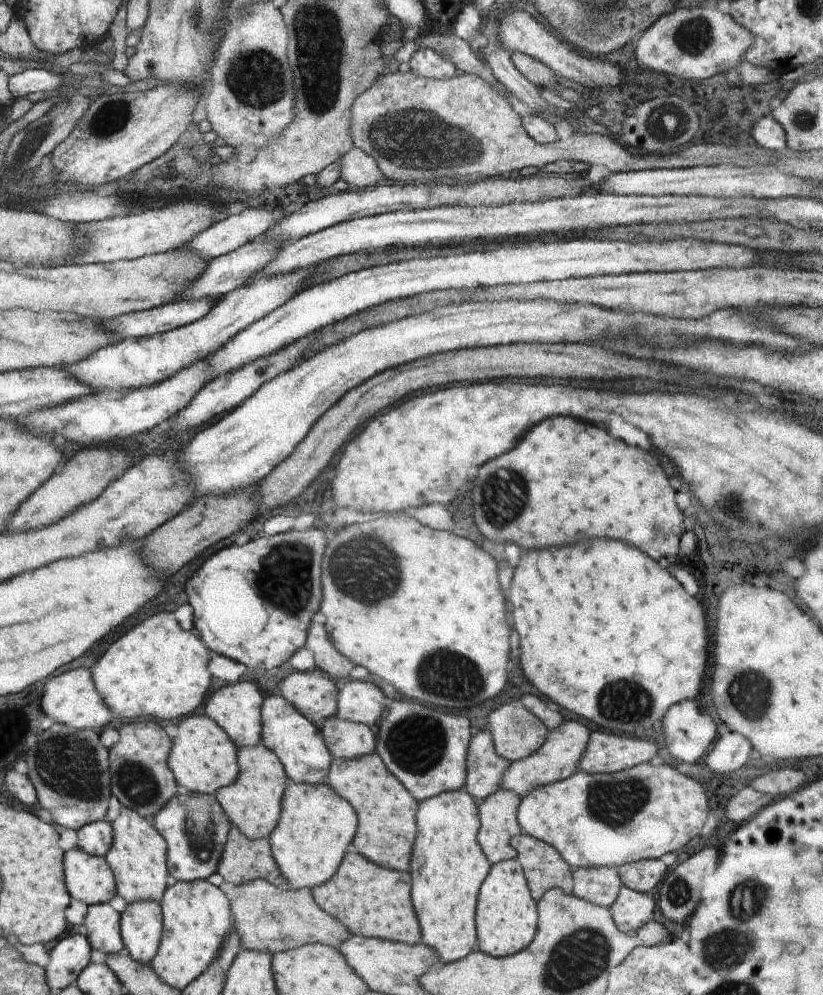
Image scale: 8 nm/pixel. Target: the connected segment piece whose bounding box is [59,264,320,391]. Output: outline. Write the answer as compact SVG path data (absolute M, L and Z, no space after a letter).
M312 264L308 268L296 269L286 274L270 274L262 278L250 279L236 290L230 291L216 303L216 306L200 320L181 326L162 334L153 334L144 338L125 338L108 348L94 352L89 359L78 364L59 366L68 374L72 374L78 382L86 382L86 386L102 388L102 390L116 391L126 388L148 388L160 384L174 376L176 372L192 366L194 362L204 360L206 356L222 348L238 332L248 328L260 318L270 314L272 310L280 308L294 296L298 296L306 287L316 285L312 274L320 264Z

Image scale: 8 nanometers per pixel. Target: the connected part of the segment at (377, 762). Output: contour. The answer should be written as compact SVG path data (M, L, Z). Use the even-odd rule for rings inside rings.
M376 751L354 758L354 760L333 757L330 768L326 772L325 783L342 796L346 802L355 808L357 816L357 832L350 844L351 849L361 854L378 866L408 873L410 868L410 854L414 840L416 840L416 812L419 802L404 788L403 784L391 773Z

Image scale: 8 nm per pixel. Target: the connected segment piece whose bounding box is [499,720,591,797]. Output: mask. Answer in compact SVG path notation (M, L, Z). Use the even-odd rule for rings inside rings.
M563 721L558 728L549 731L544 744L534 754L524 760L510 763L510 768L502 774L499 788L510 790L519 797L526 796L532 788L554 784L578 772L580 758L586 750L591 731L578 721Z

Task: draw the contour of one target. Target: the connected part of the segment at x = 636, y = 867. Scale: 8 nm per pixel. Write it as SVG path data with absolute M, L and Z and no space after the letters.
M662 859L639 860L624 864L618 869L624 886L646 894L652 894L668 873Z

